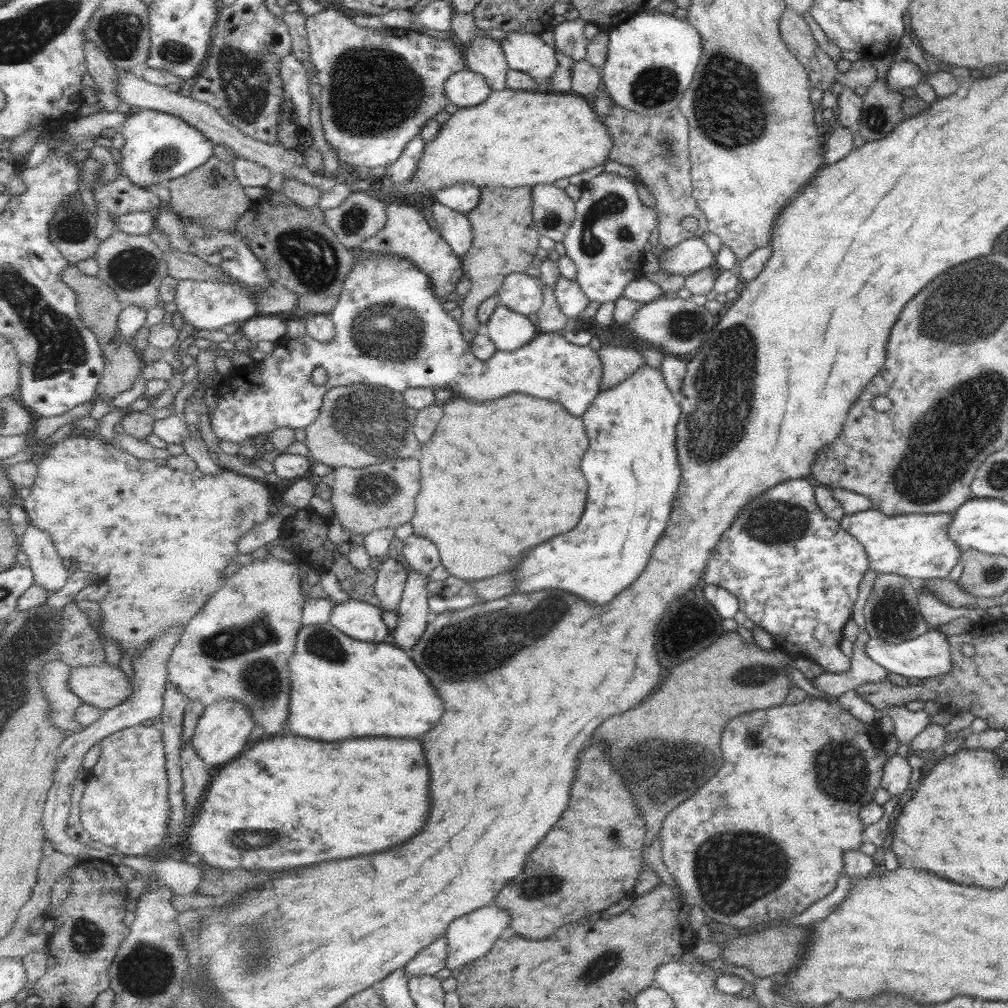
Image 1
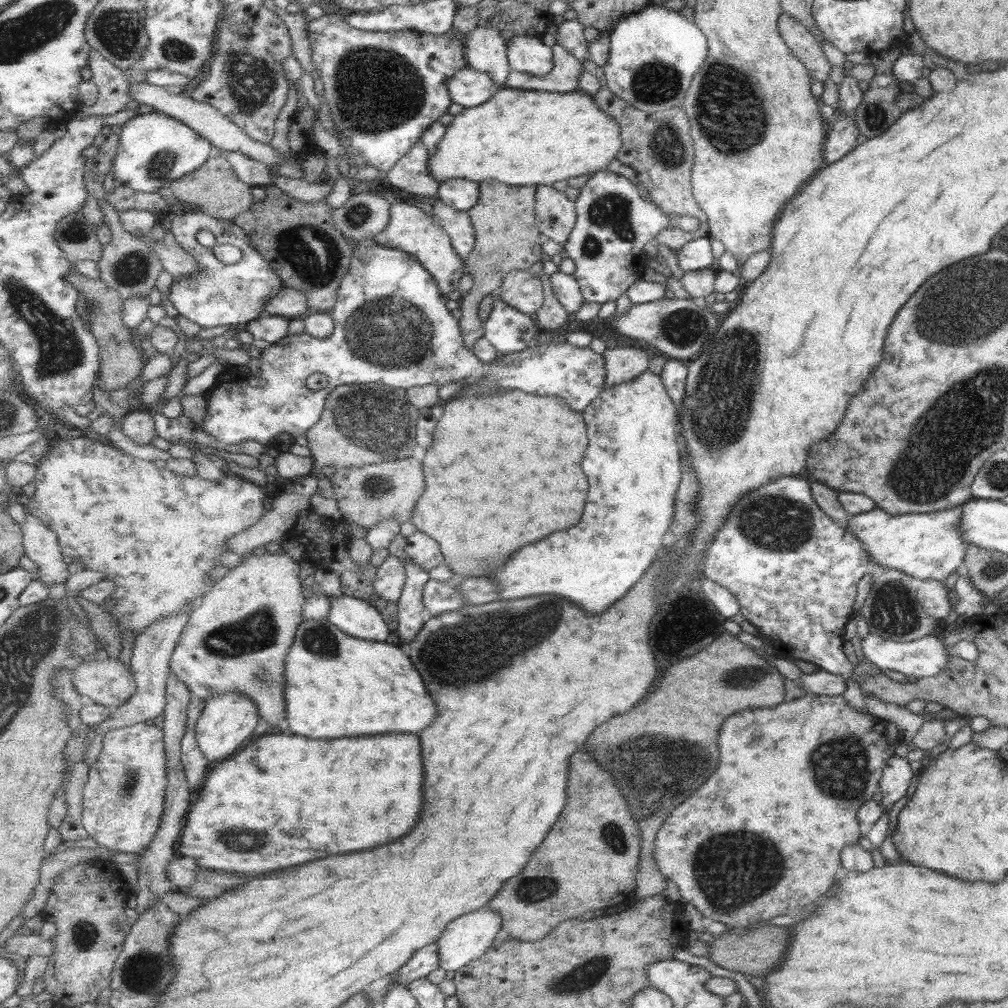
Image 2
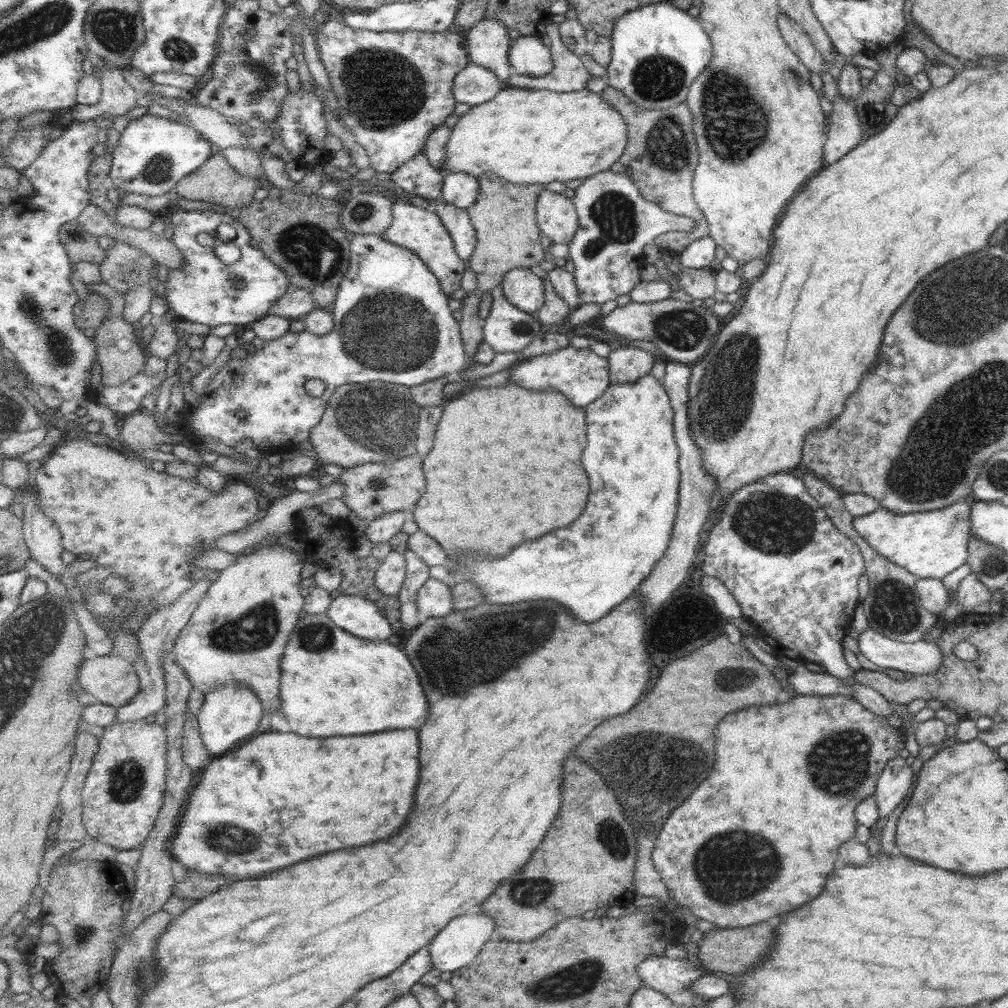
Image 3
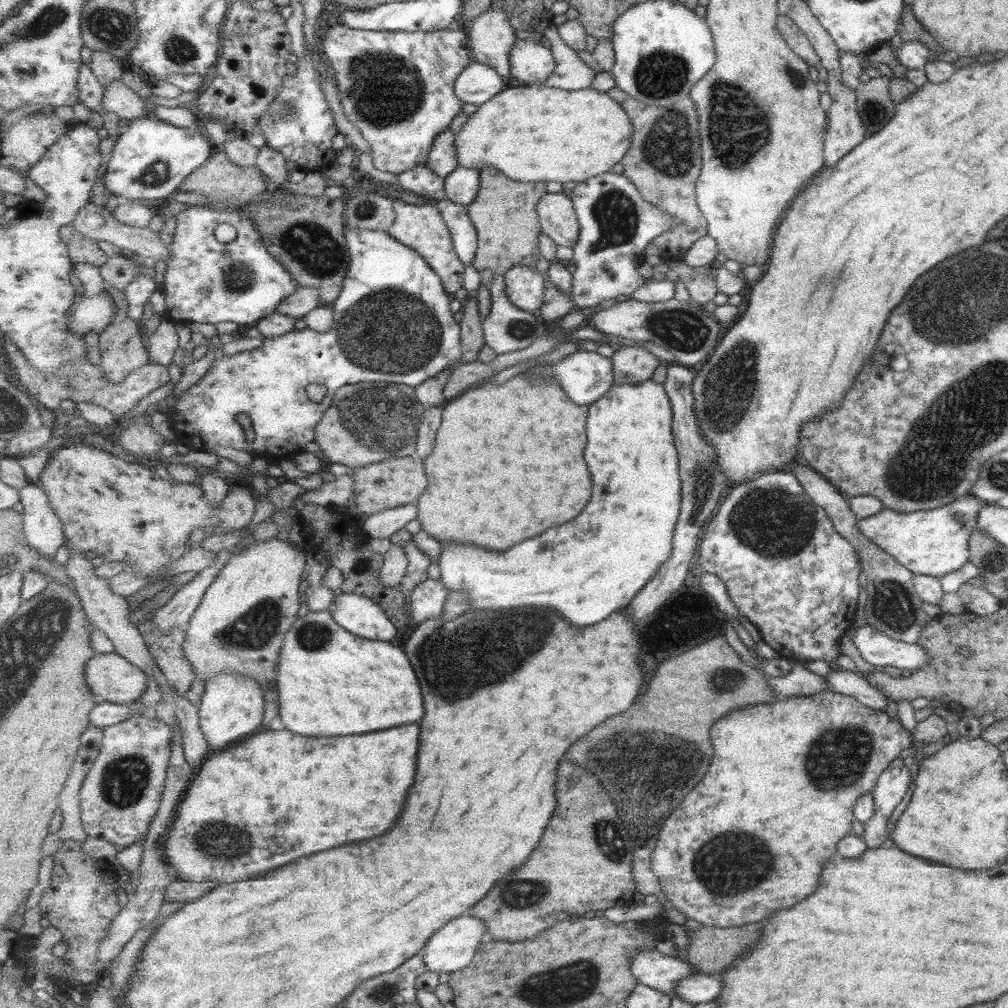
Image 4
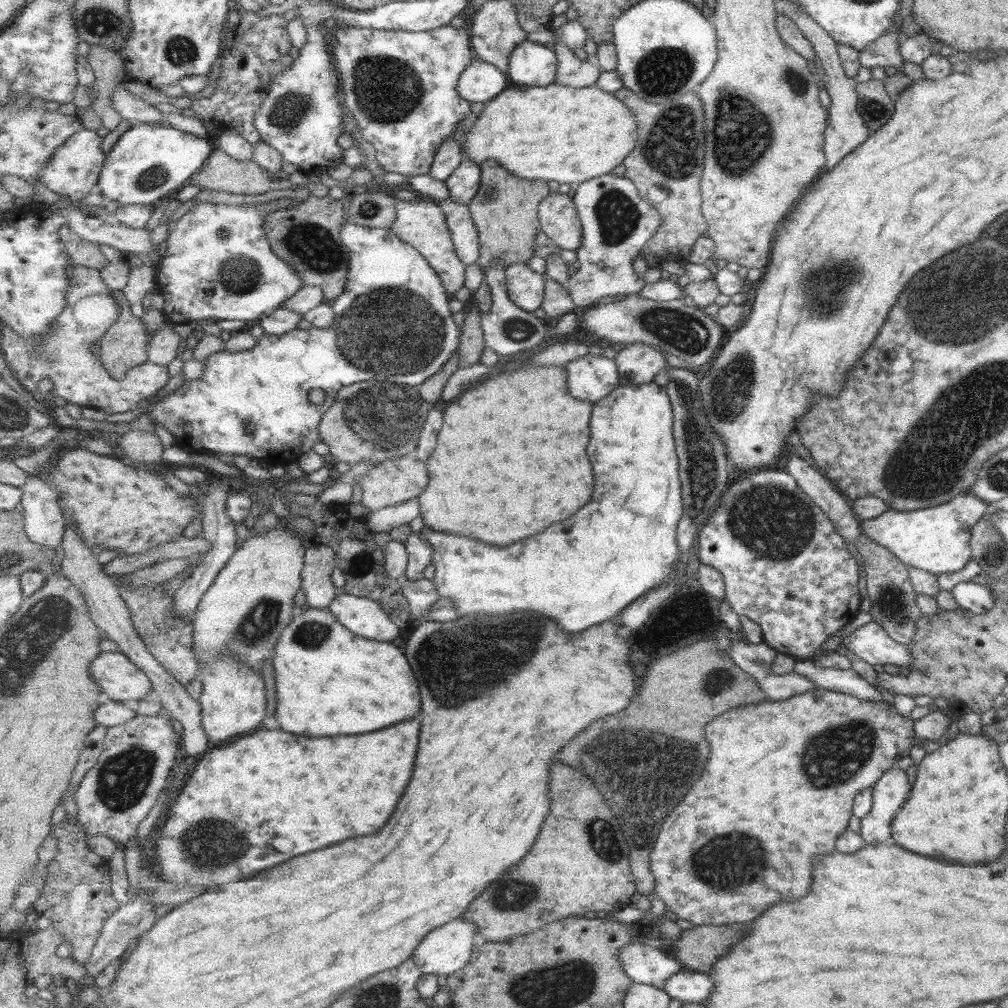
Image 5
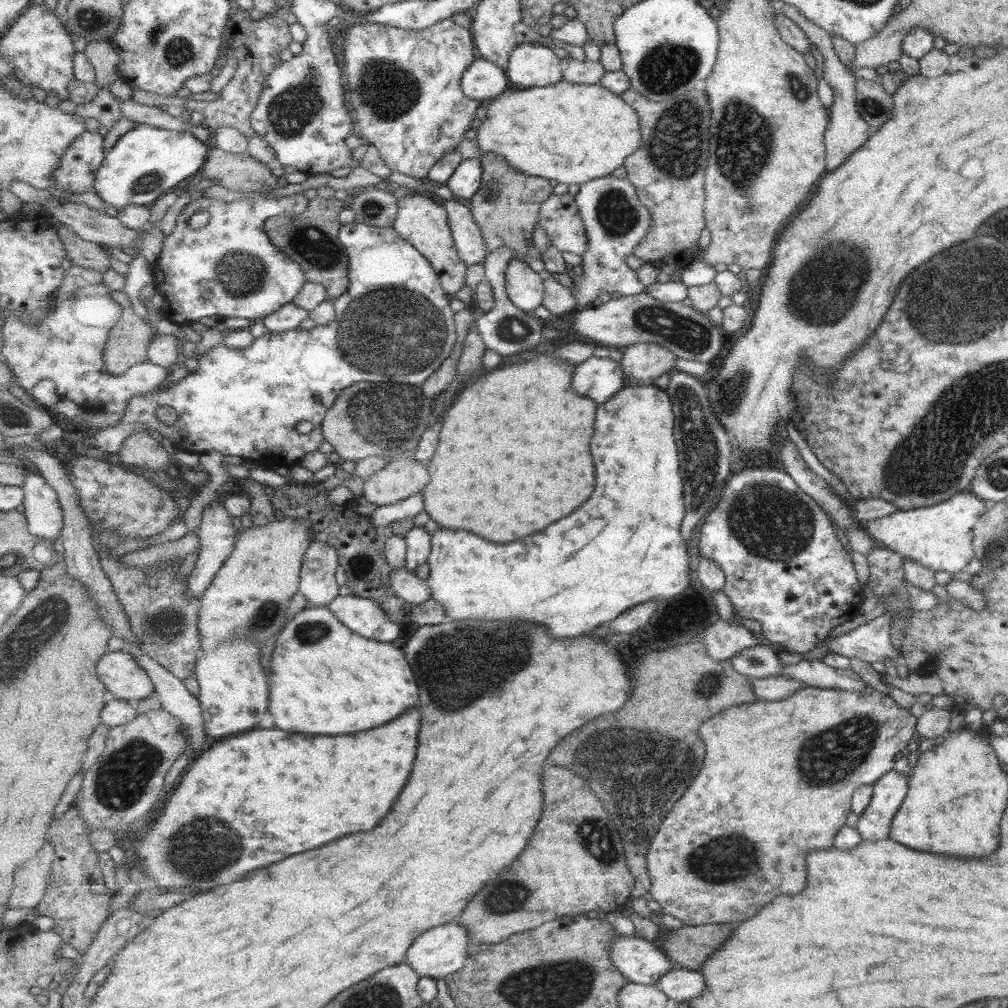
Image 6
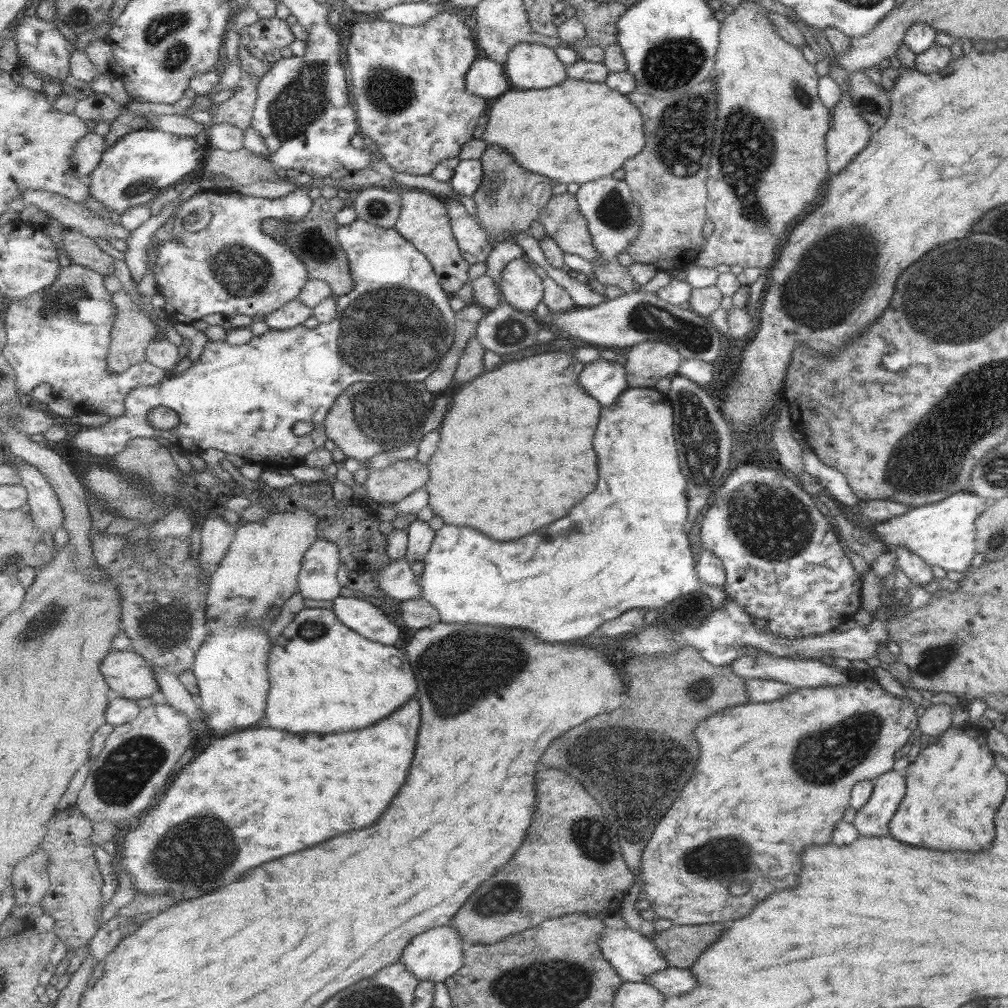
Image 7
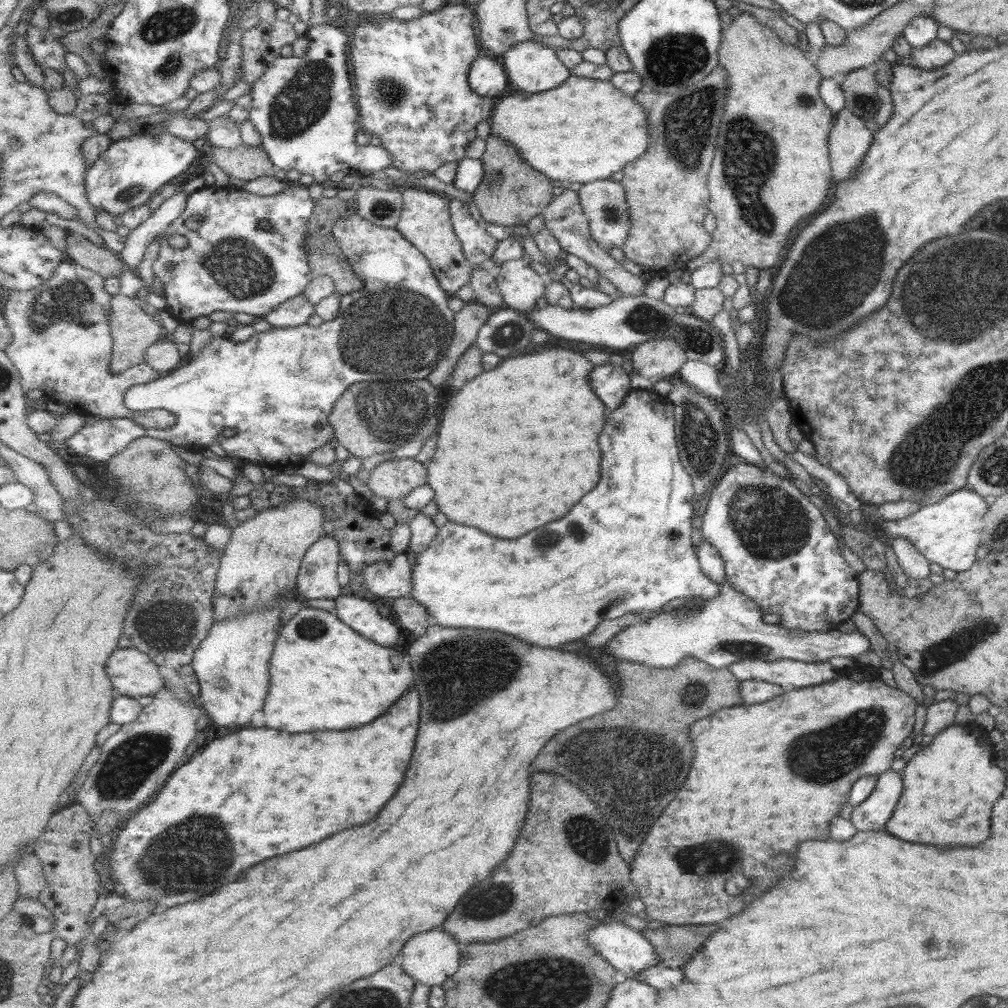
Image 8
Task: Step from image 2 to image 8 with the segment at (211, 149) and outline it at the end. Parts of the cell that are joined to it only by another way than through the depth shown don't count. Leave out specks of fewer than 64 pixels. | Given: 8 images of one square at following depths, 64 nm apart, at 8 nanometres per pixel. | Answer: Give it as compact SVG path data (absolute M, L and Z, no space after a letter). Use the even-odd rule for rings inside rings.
M167 132L117 140L88 168L87 198L93 207L111 216L119 216L130 208L147 205L161 187L169 184L175 176L187 172L187 168L199 156L197 149L190 141Z

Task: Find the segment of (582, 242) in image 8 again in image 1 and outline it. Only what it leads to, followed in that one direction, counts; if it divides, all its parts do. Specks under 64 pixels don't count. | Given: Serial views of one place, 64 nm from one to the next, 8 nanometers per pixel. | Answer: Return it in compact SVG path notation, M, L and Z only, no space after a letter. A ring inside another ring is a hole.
M539 184L532 188L534 200L534 219L539 226L542 236L547 236L557 243L559 247L566 239L567 232L574 226L576 218L576 202L573 202L565 189L554 184Z

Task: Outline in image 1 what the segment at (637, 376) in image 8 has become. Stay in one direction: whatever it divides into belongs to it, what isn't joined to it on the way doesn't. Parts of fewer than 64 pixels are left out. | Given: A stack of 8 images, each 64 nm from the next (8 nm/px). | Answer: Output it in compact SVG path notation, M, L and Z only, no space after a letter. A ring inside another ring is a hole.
M602 345L599 355L605 367L602 391L610 391L611 387L617 387L619 383L631 378L637 370L647 366L646 357L629 348Z

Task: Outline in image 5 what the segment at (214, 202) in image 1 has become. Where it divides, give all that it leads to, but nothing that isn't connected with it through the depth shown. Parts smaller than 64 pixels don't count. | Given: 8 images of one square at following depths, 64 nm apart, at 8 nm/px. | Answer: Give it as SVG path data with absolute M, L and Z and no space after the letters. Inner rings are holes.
M215 146L205 166L192 178L198 188L229 193L259 194L269 190L294 188L287 179L273 178L253 159L241 161Z

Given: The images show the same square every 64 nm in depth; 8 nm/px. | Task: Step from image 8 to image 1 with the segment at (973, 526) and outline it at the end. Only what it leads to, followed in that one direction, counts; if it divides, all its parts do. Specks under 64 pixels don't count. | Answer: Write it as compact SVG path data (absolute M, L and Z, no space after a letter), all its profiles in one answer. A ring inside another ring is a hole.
M877 509L844 513L839 525L849 533L867 555L868 568L877 573L895 573L910 579L947 578L960 560L959 547L947 537L953 513L887 516Z

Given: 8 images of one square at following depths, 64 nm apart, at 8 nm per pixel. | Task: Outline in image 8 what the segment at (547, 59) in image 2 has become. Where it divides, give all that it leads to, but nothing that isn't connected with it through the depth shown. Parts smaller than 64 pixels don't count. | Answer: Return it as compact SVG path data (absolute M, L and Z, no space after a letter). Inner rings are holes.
M535 40L518 42L502 59L512 84L522 92L537 94L559 88L572 75L555 50Z

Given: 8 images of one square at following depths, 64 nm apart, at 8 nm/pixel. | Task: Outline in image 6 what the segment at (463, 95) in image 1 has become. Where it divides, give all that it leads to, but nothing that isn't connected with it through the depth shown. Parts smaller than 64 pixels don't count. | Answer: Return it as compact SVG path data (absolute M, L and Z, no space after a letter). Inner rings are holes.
M477 57L463 76L463 93L479 100L497 99L509 88L509 79L501 65Z

